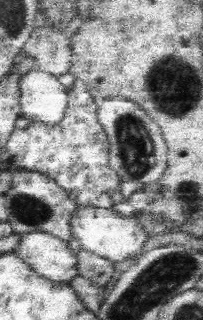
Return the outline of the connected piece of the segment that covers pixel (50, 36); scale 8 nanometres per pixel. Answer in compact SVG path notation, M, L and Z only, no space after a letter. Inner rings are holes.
M42 23L34 27L29 40L23 46L23 53L33 57L37 68L55 77L69 72L71 48L68 35L56 27Z

